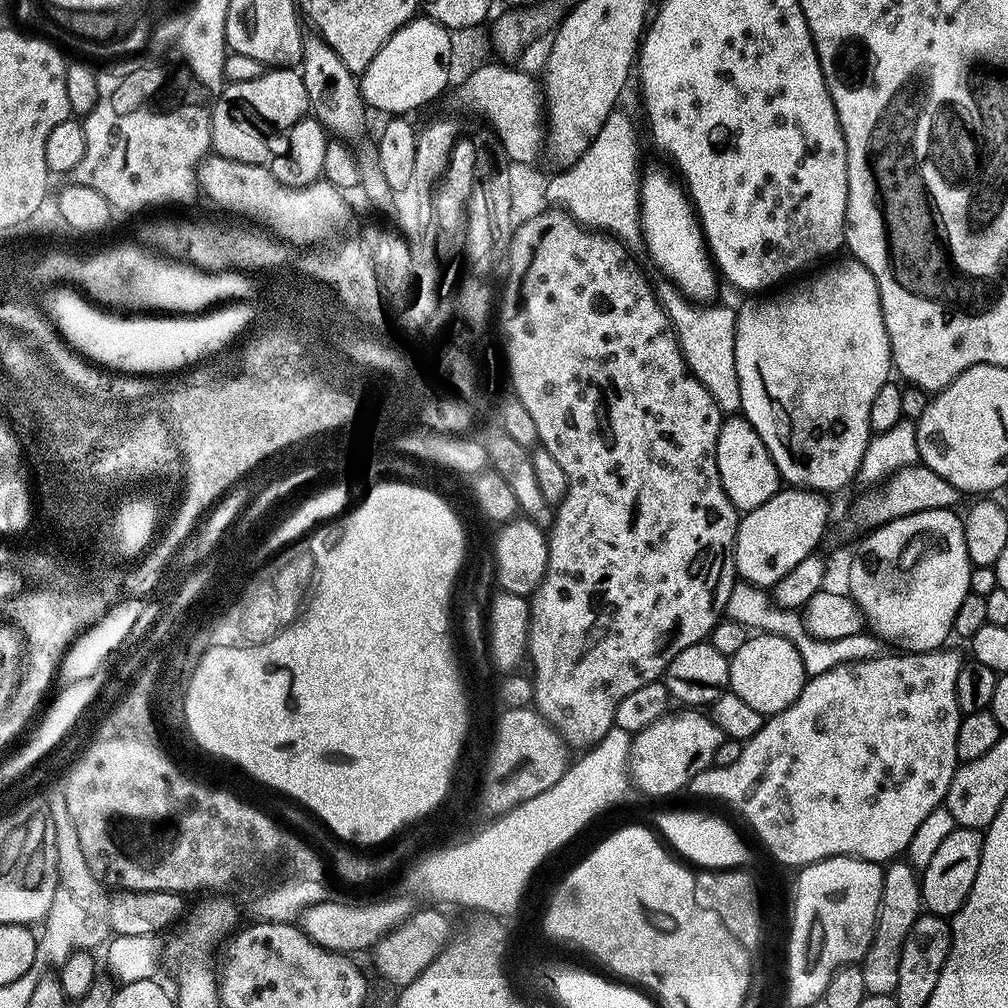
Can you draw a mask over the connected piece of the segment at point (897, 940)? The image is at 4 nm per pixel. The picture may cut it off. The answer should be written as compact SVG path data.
M892 862L884 868L884 885L880 899L880 913L876 915L876 929L872 931L872 941L864 959L859 961L862 978L869 994L893 995L898 986L898 962L902 962L902 946L910 926L922 915L920 882L917 869L908 862Z

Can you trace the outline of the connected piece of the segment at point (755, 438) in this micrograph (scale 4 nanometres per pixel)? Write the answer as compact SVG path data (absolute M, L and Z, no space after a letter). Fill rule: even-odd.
M735 414L723 421L716 443L716 461L718 474L722 478L722 486L730 498L730 502L741 513L754 510L762 506L776 492L781 491L782 481L771 454L766 450L762 438L750 426L750 422L743 415Z

